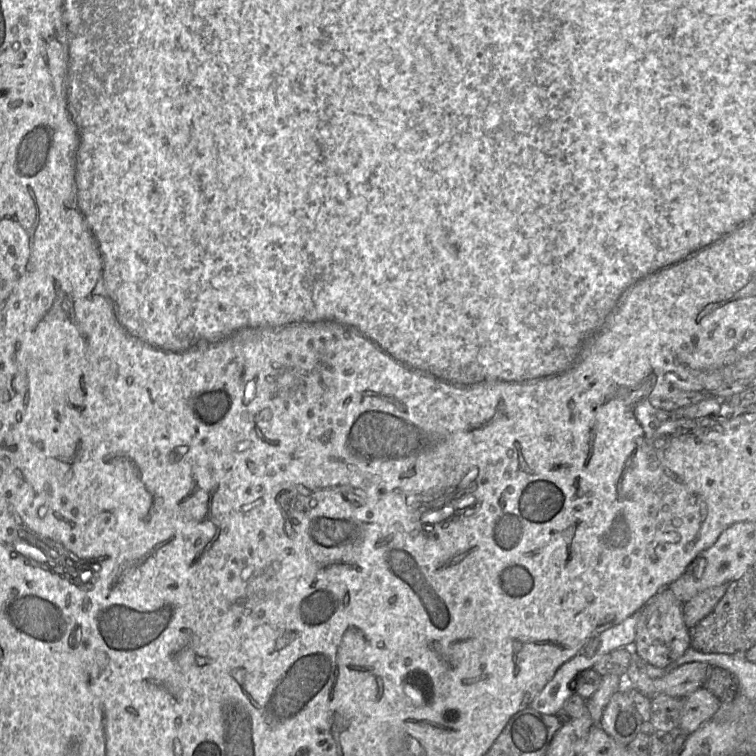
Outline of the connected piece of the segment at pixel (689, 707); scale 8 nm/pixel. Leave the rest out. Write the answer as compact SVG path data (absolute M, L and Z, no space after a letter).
M700 687L683 699L678 728L687 735L713 718L721 701L705 687Z

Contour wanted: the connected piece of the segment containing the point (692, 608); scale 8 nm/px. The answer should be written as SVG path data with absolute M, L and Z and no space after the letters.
M729 583L711 587L697 594L683 604L684 622L692 628L713 611L717 603L724 596Z

